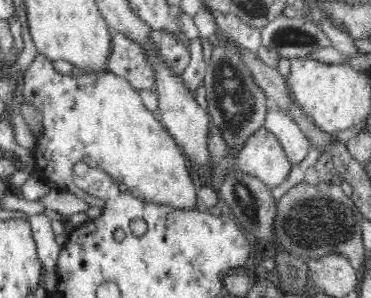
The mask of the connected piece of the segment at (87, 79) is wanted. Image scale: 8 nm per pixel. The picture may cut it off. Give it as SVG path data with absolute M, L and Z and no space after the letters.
M38 52L23 74L23 97L26 103L35 106L42 115L44 130L43 135L38 138L41 144L39 144L39 152L33 152L33 154L34 159L37 160L37 166L43 170L43 176L50 182L65 186L64 190L69 190L74 195L85 199L90 206L101 208L104 201L82 191L72 177L73 168L80 161L87 161L107 172L117 182L121 182L123 187L135 193L139 199L171 204L173 208L197 209L197 191L187 170L185 156L173 137L167 133L158 114L147 110L140 98L140 93L131 87L128 80L111 71L87 72L81 76L71 76L70 73L61 74L53 67L49 57Z

